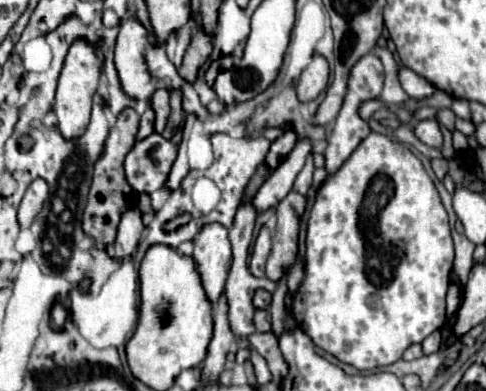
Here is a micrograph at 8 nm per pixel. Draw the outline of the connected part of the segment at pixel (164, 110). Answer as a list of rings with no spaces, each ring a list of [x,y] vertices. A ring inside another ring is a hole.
[[[163,88],[153,92],[151,96],[151,108],[155,110],[155,132],[163,132],[167,118],[169,118],[169,92],[165,92]]]

